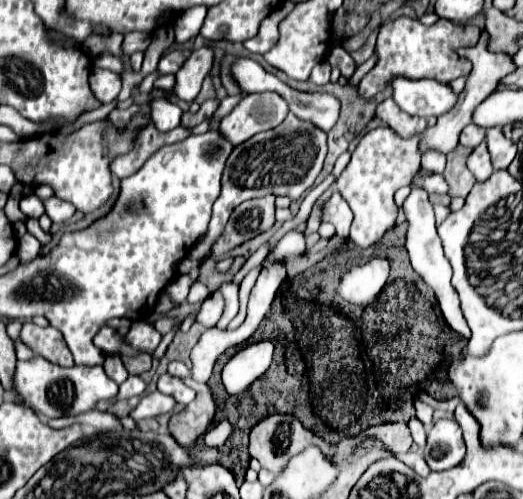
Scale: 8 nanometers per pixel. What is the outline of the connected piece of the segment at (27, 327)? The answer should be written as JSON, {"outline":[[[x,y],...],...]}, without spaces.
{"outline":[[[24,323],[20,339],[36,355],[40,355],[40,357],[44,357],[56,365],[62,365],[62,367],[74,367],[72,353],[58,329],[38,327],[34,323]]]}

